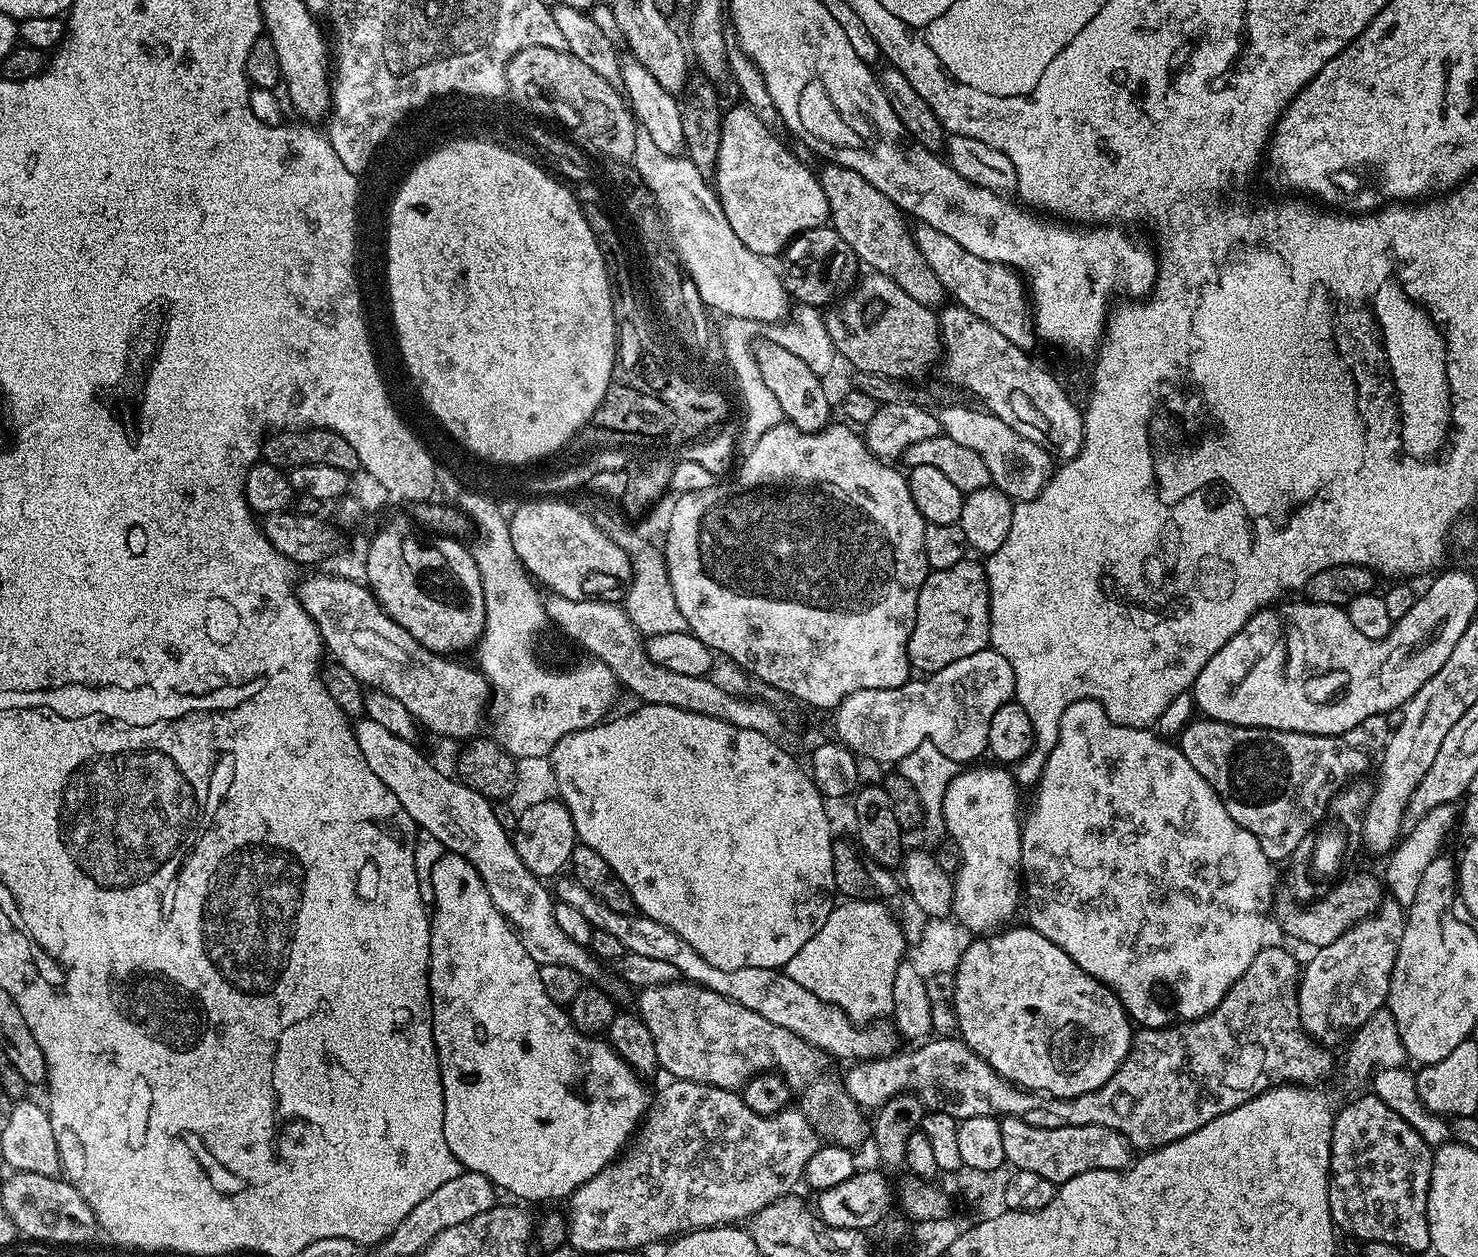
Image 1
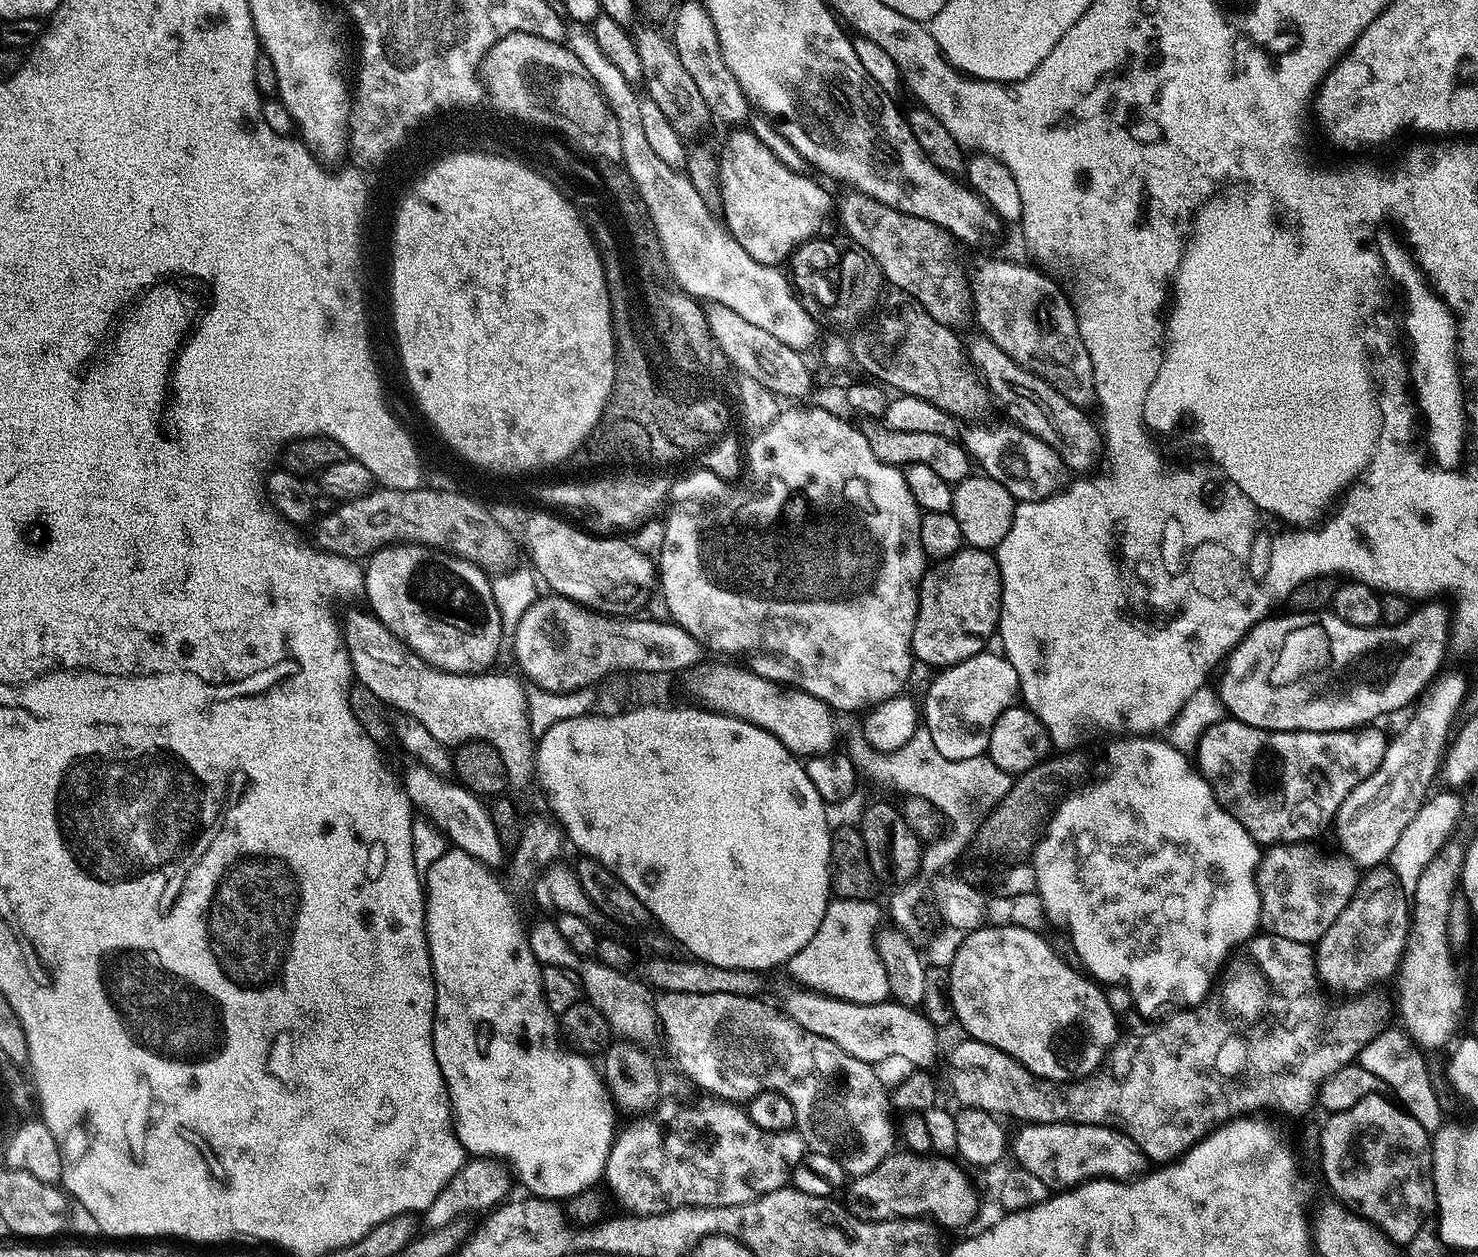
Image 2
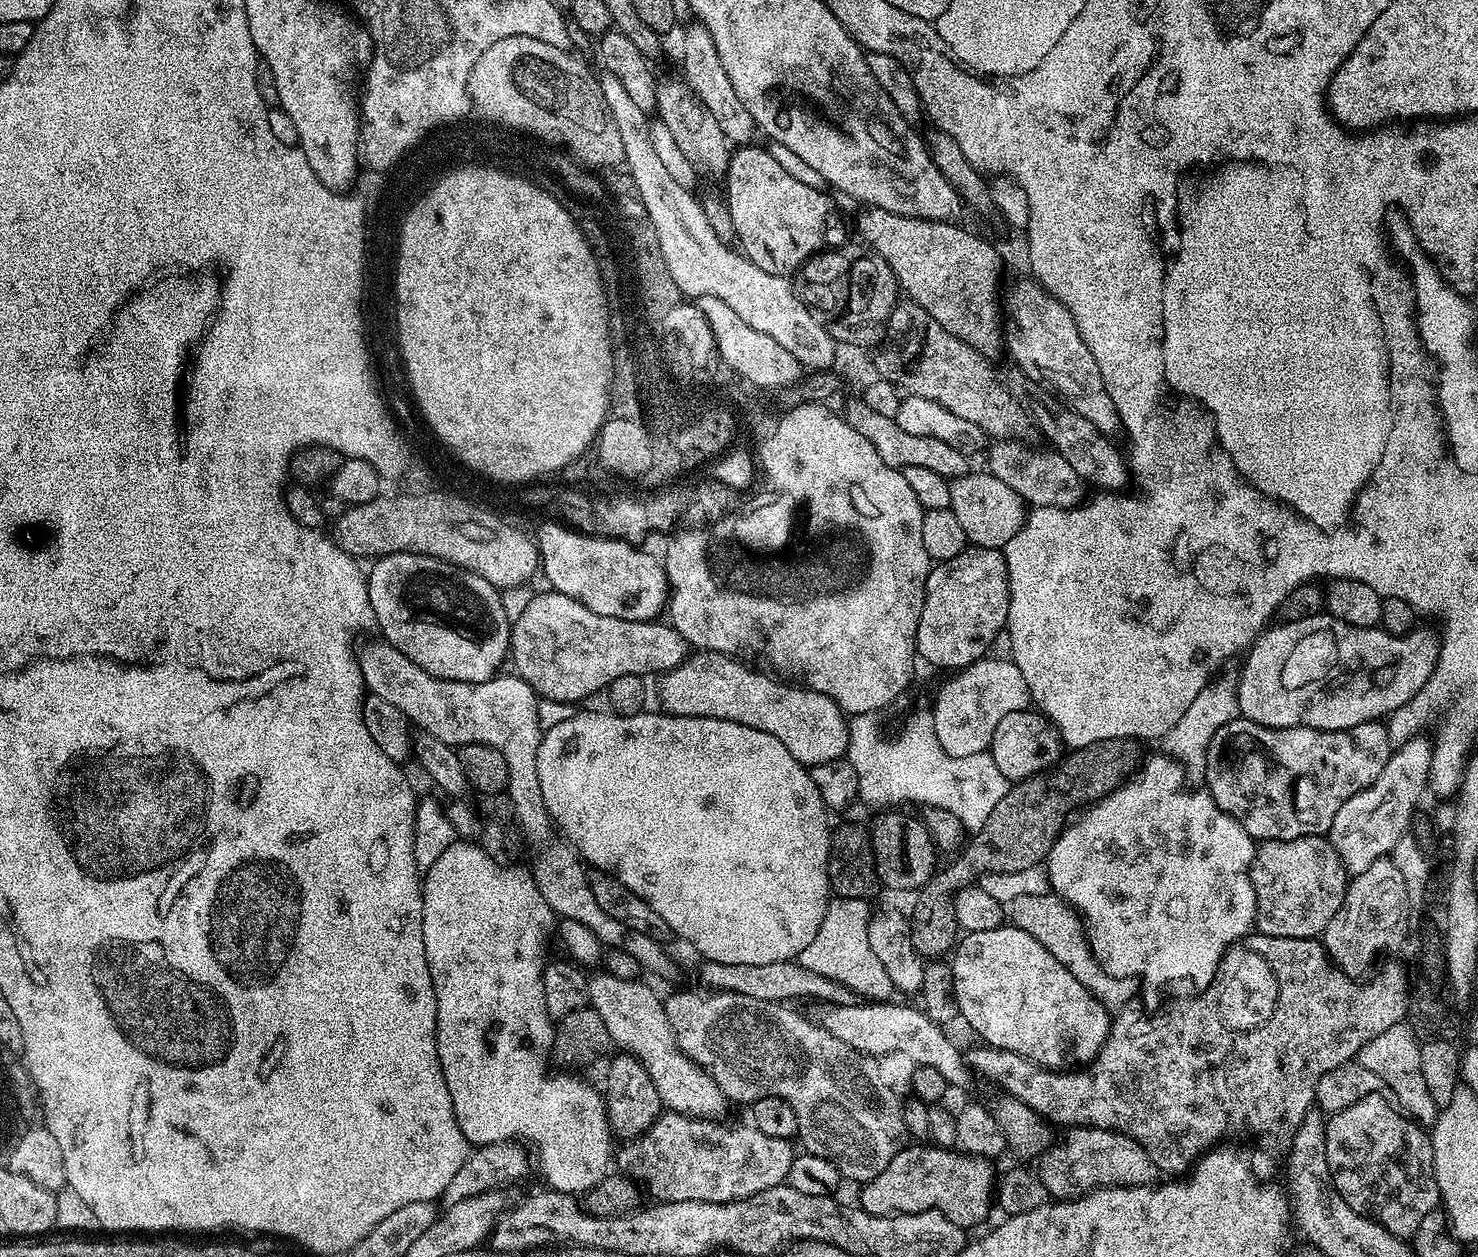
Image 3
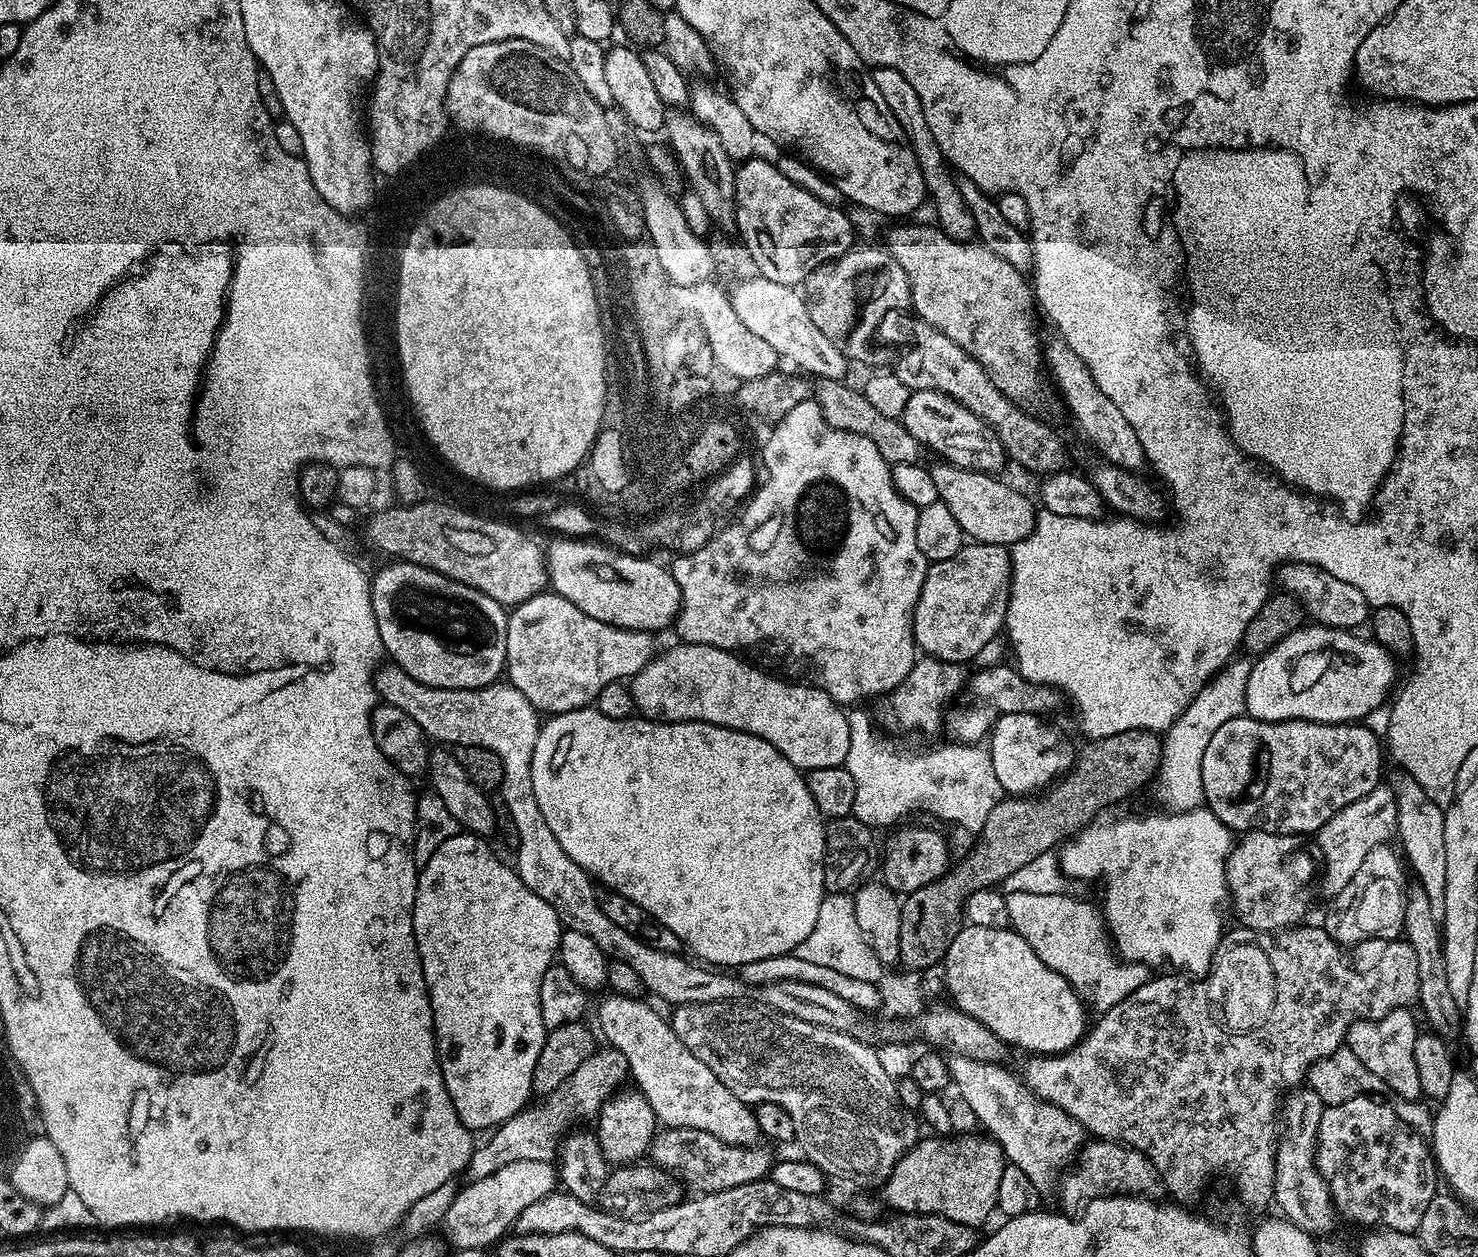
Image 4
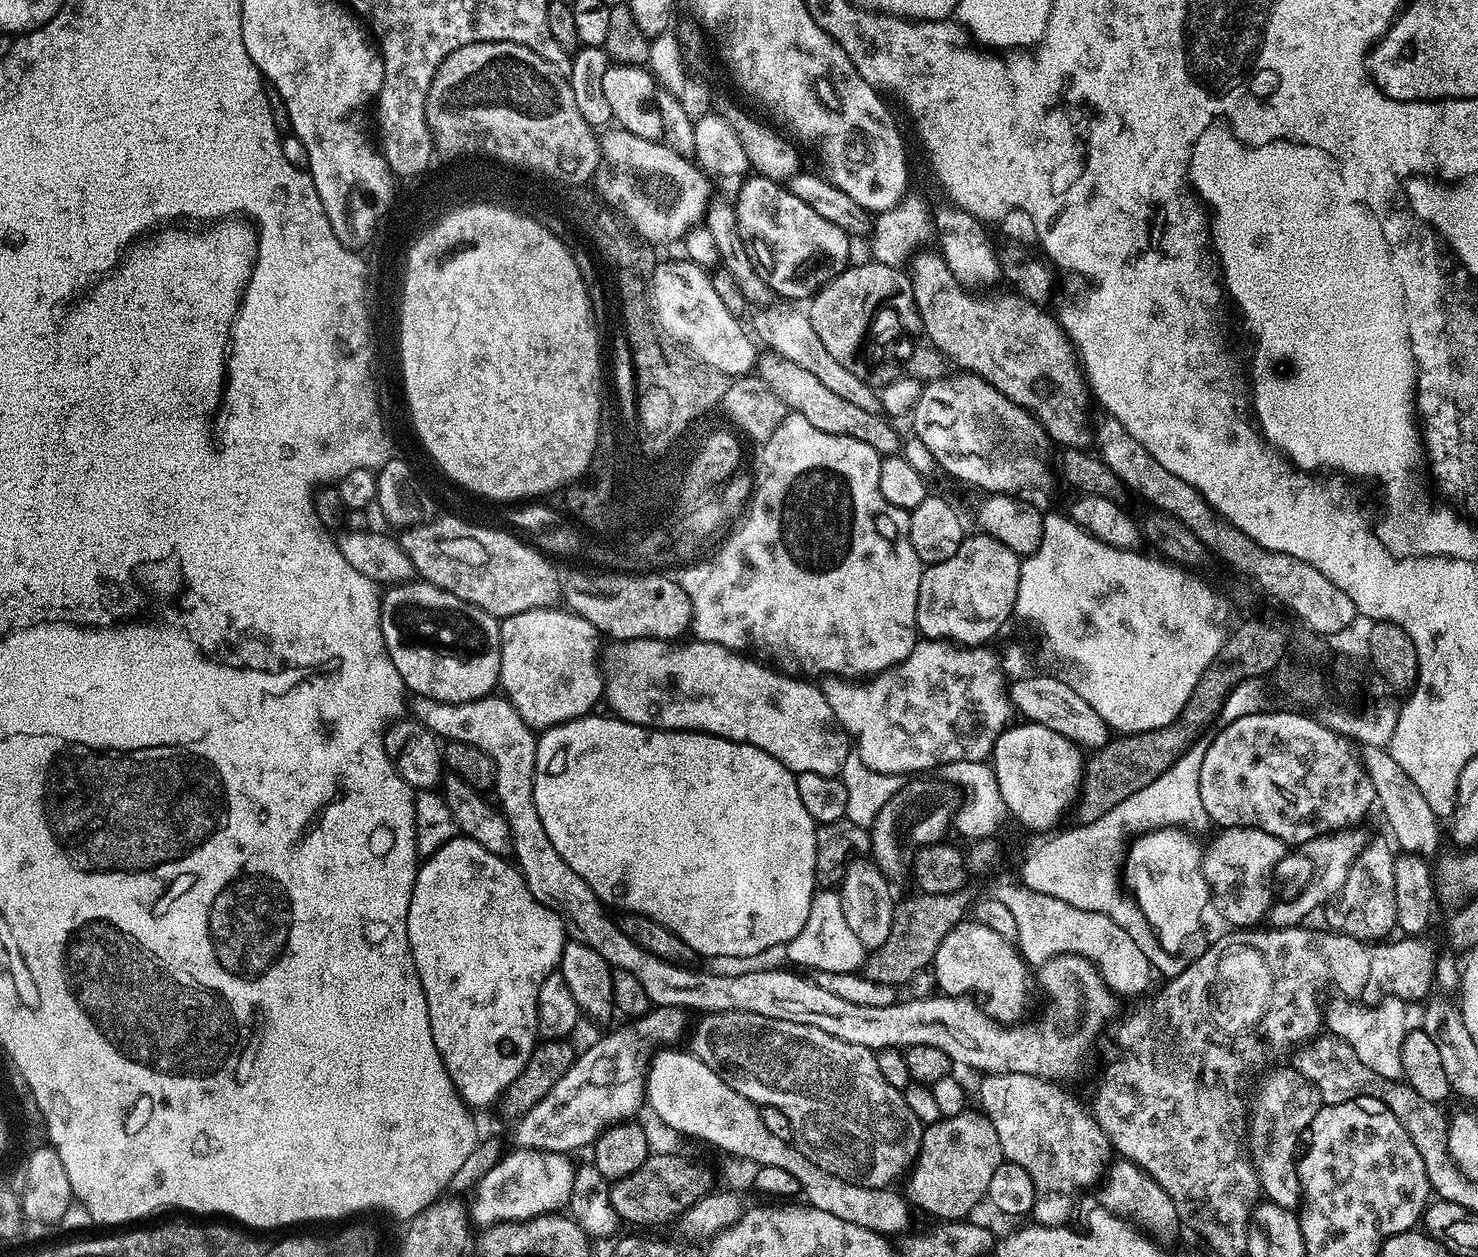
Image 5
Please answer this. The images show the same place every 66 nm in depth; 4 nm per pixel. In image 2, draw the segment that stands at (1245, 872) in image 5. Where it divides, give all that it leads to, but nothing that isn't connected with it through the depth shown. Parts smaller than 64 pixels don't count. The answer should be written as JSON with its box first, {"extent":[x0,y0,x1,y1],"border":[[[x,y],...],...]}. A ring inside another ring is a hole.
{"extent":[1256,843,1361,945],"border":[[[1311,843],[1275,844],[1269,847],[1260,857],[1256,881],[1260,890],[1260,923],[1265,933],[1278,938],[1290,938],[1290,942],[1302,942],[1315,945],[1334,926],[1338,914],[1346,910],[1346,906],[1361,891],[1361,869],[1344,854],[1323,856]]]}

